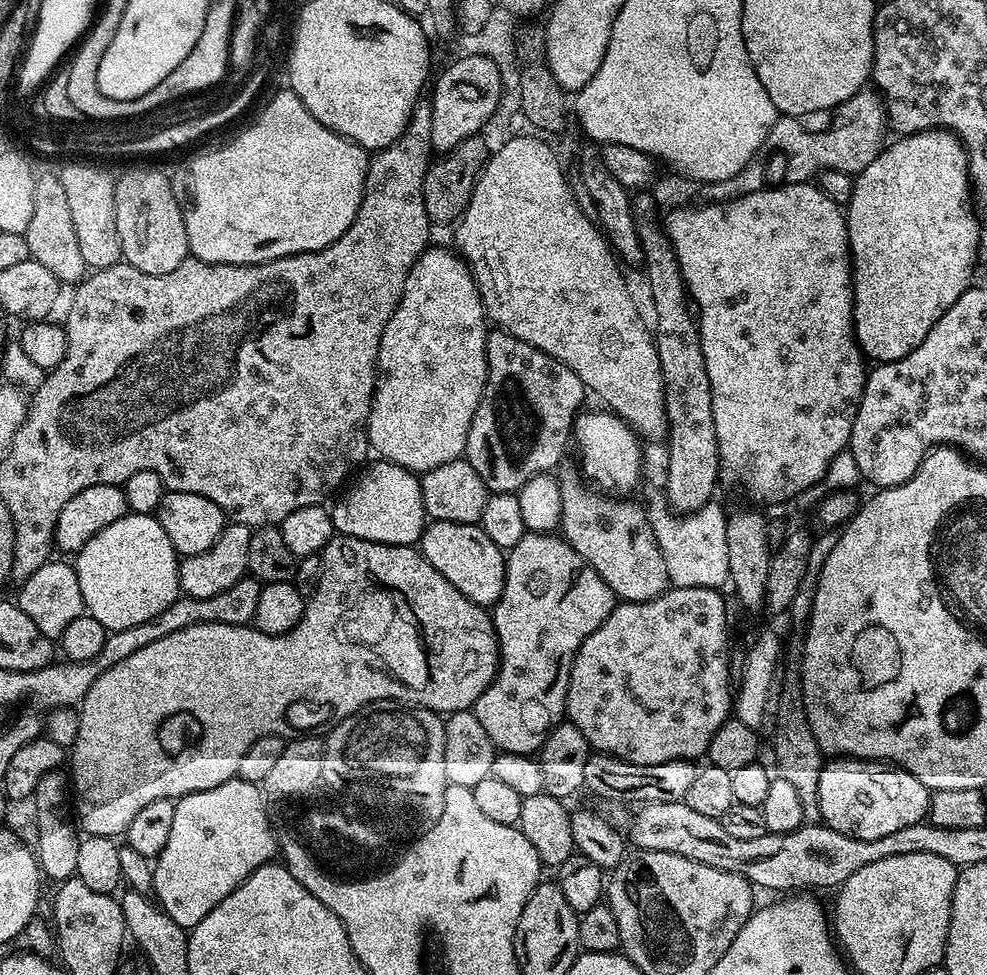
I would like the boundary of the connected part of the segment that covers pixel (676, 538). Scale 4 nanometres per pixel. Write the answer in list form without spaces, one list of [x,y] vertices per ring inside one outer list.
[[[656,489],[648,496],[646,511],[655,540],[662,551],[669,583],[680,588],[720,588],[729,579],[729,546],[726,544],[726,512],[711,500],[699,511],[682,517],[668,503],[663,491]]]

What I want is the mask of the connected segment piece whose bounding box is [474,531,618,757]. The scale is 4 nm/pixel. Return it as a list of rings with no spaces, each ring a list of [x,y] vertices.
[[[525,531],[518,546],[507,549],[504,561],[504,589],[491,609],[492,625],[500,643],[500,667],[492,685],[476,699],[474,711],[501,753],[531,757],[539,753],[548,733],[561,723],[568,702],[572,663],[586,638],[606,622],[618,598],[602,578],[556,534]]]

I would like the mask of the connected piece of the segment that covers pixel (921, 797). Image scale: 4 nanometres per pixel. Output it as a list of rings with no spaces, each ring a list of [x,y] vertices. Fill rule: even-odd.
[[[836,758],[825,763],[821,770],[821,778],[818,779],[819,819],[827,827],[838,830],[838,834],[846,834],[850,838],[877,840],[886,834],[894,834],[894,830],[906,830],[906,826],[925,823],[931,800],[932,792],[929,788],[918,782],[918,778],[914,778],[914,774],[910,774],[905,768],[861,762],[856,758]]]

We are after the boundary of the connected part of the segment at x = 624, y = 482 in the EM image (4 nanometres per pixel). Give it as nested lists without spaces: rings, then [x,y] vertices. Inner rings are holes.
[[[581,411],[574,425],[574,444],[580,447],[580,464],[592,480],[597,480],[604,489],[612,494],[628,494],[640,480],[641,437],[632,431],[624,420],[614,412]]]

